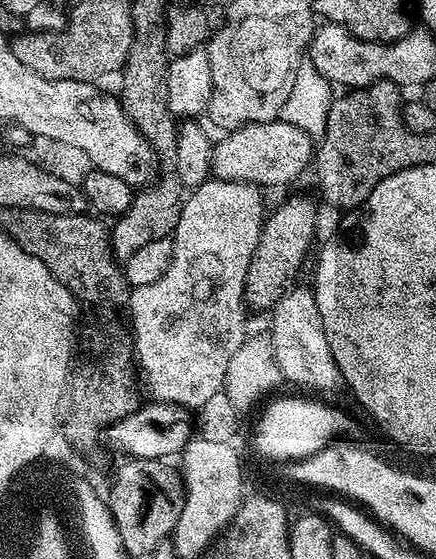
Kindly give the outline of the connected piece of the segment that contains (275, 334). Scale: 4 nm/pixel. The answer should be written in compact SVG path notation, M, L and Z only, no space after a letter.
M295 286L284 294L284 298L280 298L280 302L276 302L276 306L269 313L270 333L268 339L271 346L274 347L274 357L280 370L282 371L283 381L295 384L298 388L307 388L307 393L318 394L314 392L334 392L339 387L343 387L344 381L340 374L340 366L336 366L336 358L332 358L332 346L328 346L328 338L324 330L324 322L318 313L316 306L316 298L314 297L313 287Z

